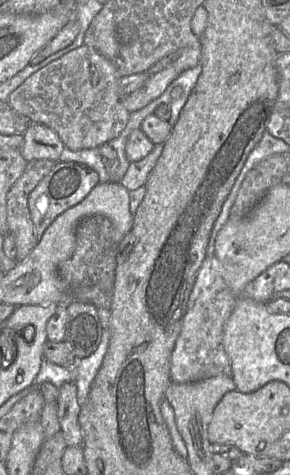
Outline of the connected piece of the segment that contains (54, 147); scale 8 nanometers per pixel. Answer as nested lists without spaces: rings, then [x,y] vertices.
[[[30,123],[23,136],[20,153],[27,162],[35,159],[59,161],[64,144],[53,129],[40,123]]]

